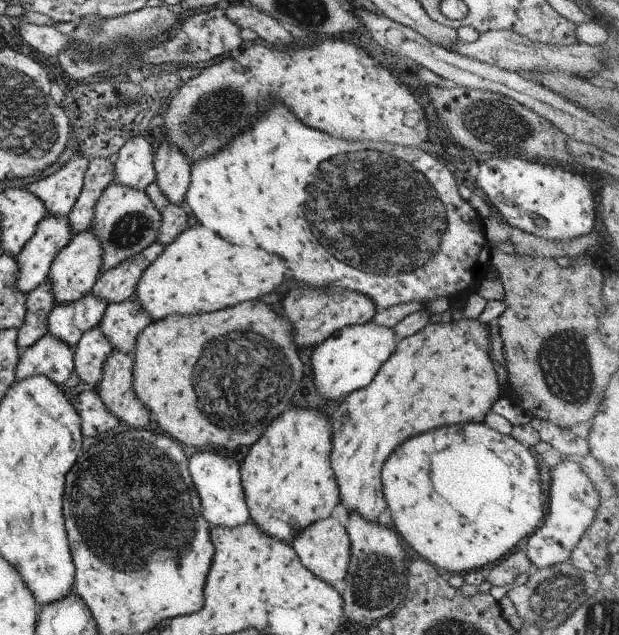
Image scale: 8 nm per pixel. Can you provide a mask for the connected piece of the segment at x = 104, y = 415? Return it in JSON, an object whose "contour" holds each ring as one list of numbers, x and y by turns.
{"contour":[[96,390,82,391,71,399,73,408,80,418,82,436,97,436,113,430,120,420,103,404]]}

